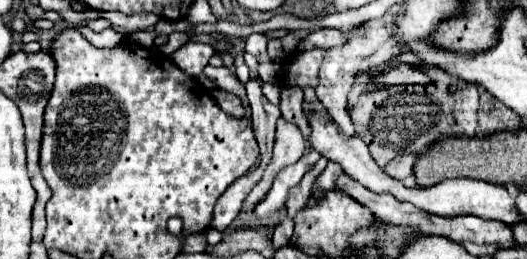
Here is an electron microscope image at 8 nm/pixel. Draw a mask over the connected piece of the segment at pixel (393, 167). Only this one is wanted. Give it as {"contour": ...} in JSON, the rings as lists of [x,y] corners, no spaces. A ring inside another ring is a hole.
{"contour":[[[400,155],[400,157],[392,159],[392,161],[384,167],[384,173],[386,173],[386,175],[390,175],[392,179],[402,181],[402,179],[406,179],[408,175],[412,175],[414,161],[416,161],[416,157],[412,157],[412,155],[404,155],[404,157]]]}

